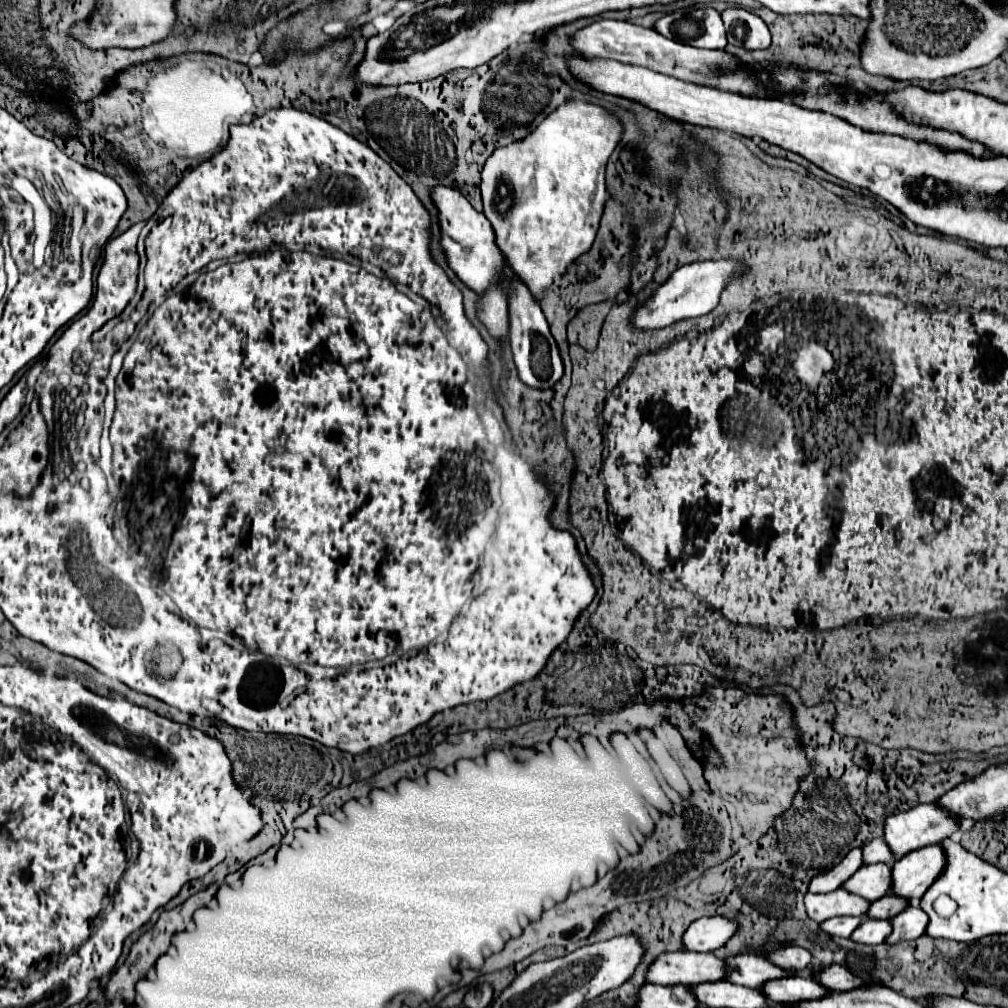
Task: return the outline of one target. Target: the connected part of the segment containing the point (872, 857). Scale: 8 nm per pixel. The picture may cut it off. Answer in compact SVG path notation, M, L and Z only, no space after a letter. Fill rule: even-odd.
M874 838L866 846L862 846L862 860L864 864L874 864L894 860L894 856L890 856L890 848L886 846L886 842L882 842L882 838Z

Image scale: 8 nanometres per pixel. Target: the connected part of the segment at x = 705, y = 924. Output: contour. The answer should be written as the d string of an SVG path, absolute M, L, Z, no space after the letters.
M722 916L700 918L688 926L682 936L682 946L690 952L712 952L726 944L726 940L736 932L738 924Z

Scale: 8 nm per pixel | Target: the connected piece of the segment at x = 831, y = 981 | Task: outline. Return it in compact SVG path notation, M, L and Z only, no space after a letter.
M838 964L822 966L818 972L814 972L812 980L816 980L828 990L850 990L850 986L858 986L858 982L864 982L860 978L854 978L844 966Z

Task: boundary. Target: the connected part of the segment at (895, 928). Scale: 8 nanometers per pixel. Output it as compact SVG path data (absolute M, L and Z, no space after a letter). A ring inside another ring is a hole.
M910 904L898 916L890 918L890 924L892 924L892 932L886 938L886 944L896 944L900 940L914 940L922 936L928 924L928 916L924 914L922 908Z

